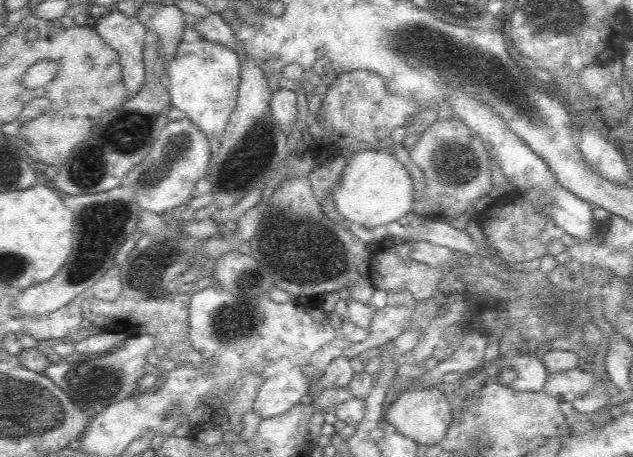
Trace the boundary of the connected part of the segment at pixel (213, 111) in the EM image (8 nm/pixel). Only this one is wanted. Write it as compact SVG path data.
M194 37L190 43L182 41L178 55L168 63L166 73L170 79L168 91L172 105L182 111L182 115L190 119L200 131L204 131L210 141L220 139L224 135L230 115L238 105L242 65L244 63L230 47L214 45L200 37Z

